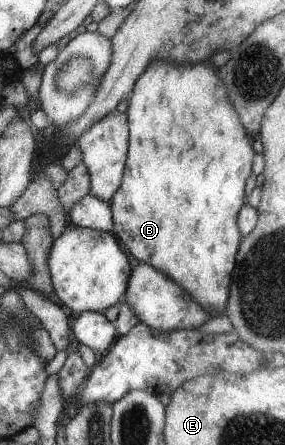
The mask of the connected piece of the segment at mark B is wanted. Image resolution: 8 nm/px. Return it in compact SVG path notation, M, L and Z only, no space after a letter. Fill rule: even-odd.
M207 60L207 62L199 62L199 64L167 64L167 62L155 62L151 64L151 68L147 68L147 72L138 80L134 94L130 96L129 108L127 108L127 116L130 117L130 155L126 160L126 176L122 182L122 187L109 203L112 211L112 222L115 236L123 241L123 248L127 248L127 253L139 260L139 263L149 264L152 268L158 269L159 272L166 273L167 276L179 284L186 290L187 294L195 300L195 304L199 304L201 308L205 308L207 312L211 312L213 316L223 316L226 314L227 304L230 302L229 284L233 284L233 276L235 270L235 254L241 242L239 230L237 230L237 212L245 206L245 182L251 176L251 168L253 168L253 140L251 136L245 132L241 118L237 114L237 110L233 108L233 104L229 102L227 96L227 88L223 84L223 80L217 76L217 68Z

